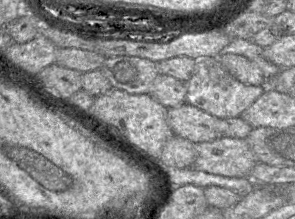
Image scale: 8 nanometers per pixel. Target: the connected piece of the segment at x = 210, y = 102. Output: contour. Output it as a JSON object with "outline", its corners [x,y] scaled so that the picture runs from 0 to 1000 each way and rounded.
{"outline":[[[698,256],[661,269],[647,356],[627,374],[631,470],[746,543],[810,534],[905,406],[905,388],[844,388],[797,361],[746,283],[742,256]]]}

